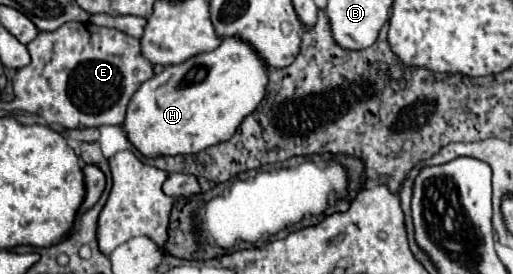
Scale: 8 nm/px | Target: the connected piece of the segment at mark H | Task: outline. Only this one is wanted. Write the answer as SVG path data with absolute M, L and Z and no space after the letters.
M228 36L216 50L182 64L164 66L132 96L124 120L128 140L148 158L196 154L228 140L266 96L268 64L240 36Z

